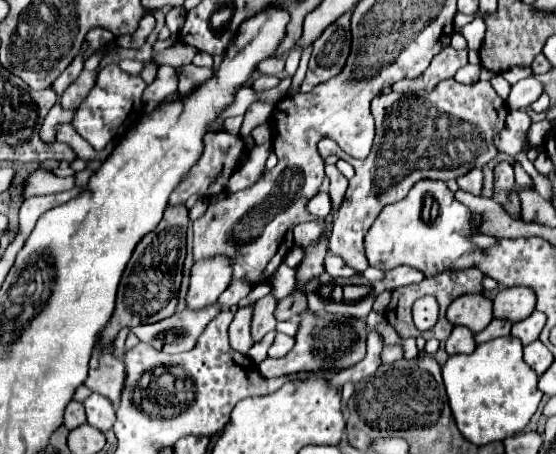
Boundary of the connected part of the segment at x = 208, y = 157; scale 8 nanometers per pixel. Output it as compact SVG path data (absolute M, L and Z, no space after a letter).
M213 131L205 135L205 153L201 155L201 161L189 171L189 175L185 175L185 181L181 181L181 185L171 193L169 197L169 205L181 205L185 203L191 195L201 195L201 197L213 197L213 195L221 195L227 187L227 181L231 177L231 173L235 171L235 167L241 163L241 155L245 153L243 147L243 139L241 135L231 135L227 131Z

